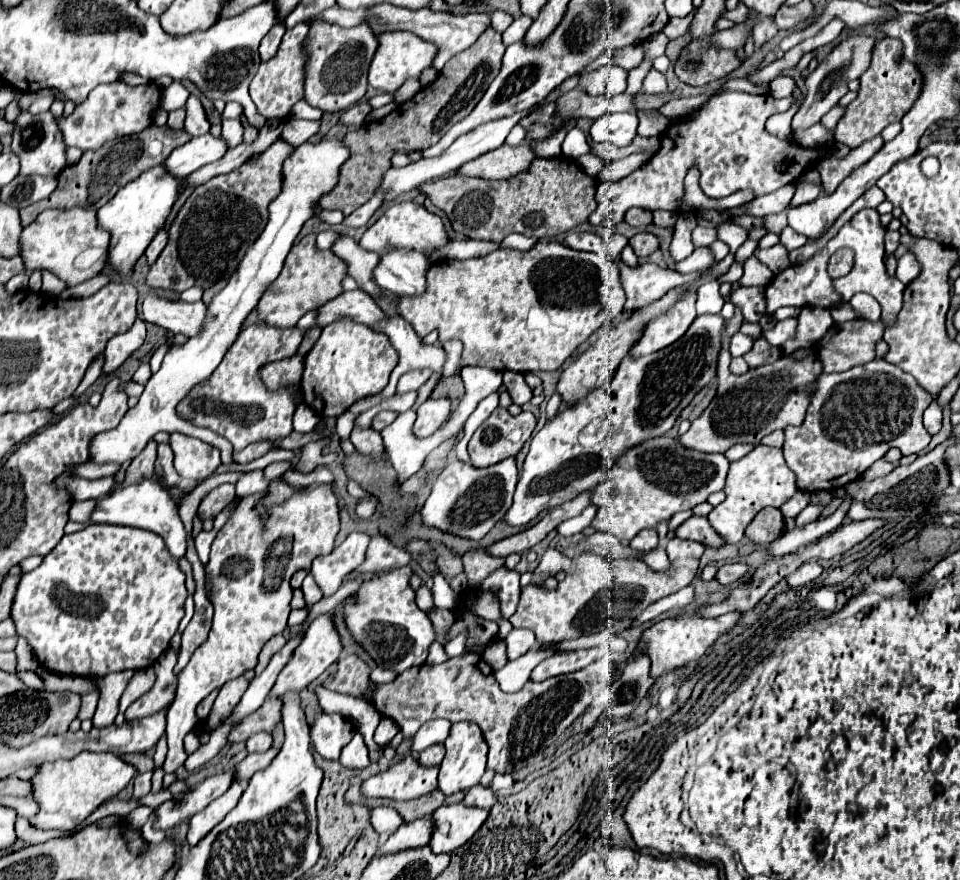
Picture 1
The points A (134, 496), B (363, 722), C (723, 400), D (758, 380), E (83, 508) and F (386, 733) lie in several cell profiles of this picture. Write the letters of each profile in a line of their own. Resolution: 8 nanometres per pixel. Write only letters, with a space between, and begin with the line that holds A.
A
B
C D
E
F

